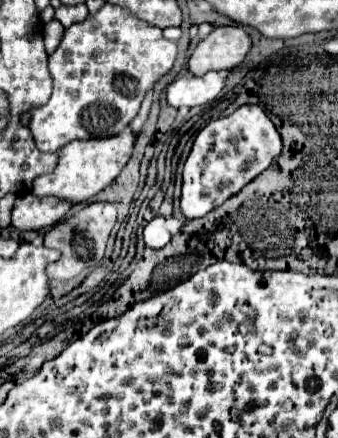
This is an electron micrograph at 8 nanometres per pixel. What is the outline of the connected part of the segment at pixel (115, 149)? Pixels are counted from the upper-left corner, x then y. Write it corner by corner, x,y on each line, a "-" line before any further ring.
123,129
123,133
109,137
109,139
91,139
91,141
73,141
59,149
59,163
55,171
49,175
41,175
33,181
31,193
39,199
43,197
59,197
61,201
83,203
93,199
101,189
105,189
125,167
127,159
131,157
135,145
135,137
131,129

